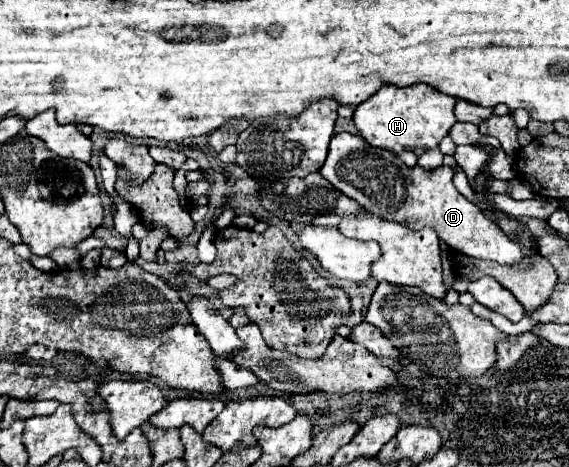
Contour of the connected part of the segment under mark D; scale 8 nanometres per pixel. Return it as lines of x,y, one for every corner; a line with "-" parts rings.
342,131
332,135
328,157
320,167
320,175
346,197
364,205
370,213
376,213
388,221
410,225
416,231
430,225
438,237
458,253
490,259
502,265
512,265
522,259
520,247
512,243
476,203
458,193
458,189
452,185
452,167
442,165
432,171
426,171
420,165
406,167
396,153
370,147
370,143
366,143
360,135

